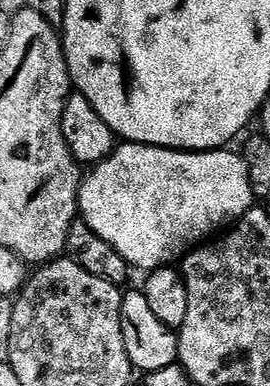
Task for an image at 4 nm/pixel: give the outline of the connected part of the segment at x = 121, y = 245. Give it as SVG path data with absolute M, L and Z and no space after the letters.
M136 142L117 145L107 160L97 162L83 175L79 217L94 228L118 256L127 260L129 267L136 269L137 266L143 272L151 272L161 266L172 266L175 258L176 261L183 259L197 244L211 239L252 209L254 199L244 159L239 153L231 154L230 151L228 148L195 152L163 150L161 146L139 146Z

